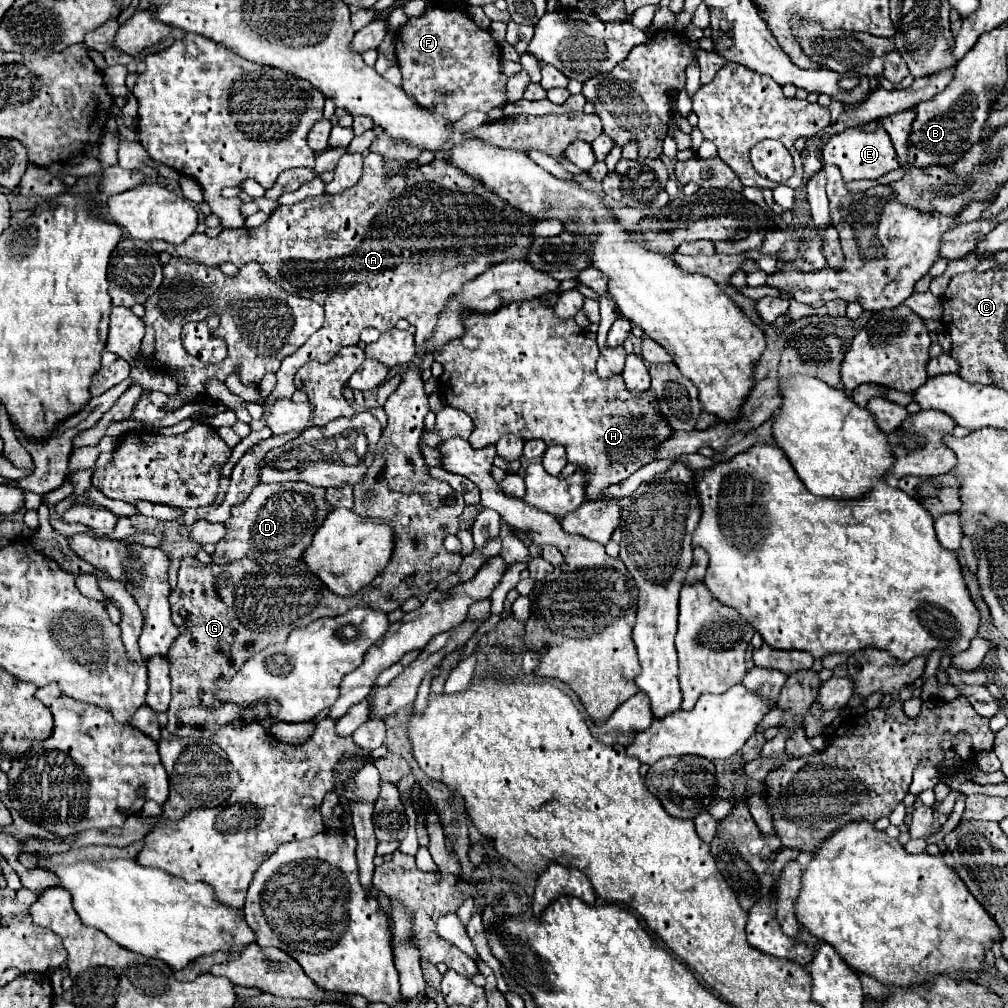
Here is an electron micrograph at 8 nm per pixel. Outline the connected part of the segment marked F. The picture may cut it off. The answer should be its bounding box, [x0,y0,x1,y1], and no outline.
[395,4,507,122]

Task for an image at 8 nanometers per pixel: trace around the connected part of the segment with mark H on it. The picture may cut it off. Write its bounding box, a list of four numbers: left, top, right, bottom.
[435,298,673,508]

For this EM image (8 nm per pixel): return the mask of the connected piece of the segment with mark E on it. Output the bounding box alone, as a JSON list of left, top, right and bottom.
[823,124,899,180]

